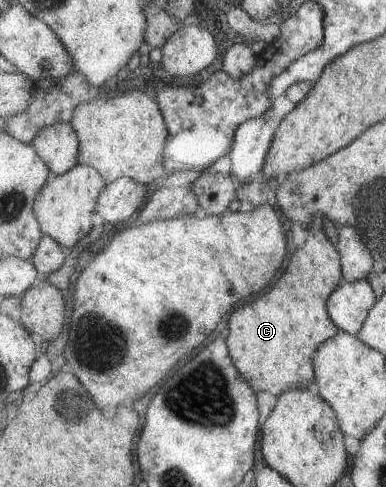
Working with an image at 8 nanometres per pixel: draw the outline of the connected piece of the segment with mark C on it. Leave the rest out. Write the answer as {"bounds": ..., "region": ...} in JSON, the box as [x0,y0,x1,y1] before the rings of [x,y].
{"bounds":[227,213,344,397],"region":[[[322,213],[316,214],[310,219],[307,226],[309,235],[305,244],[291,255],[291,260],[278,278],[276,287],[272,287],[260,299],[232,313],[230,337],[227,337],[229,350],[232,359],[236,361],[236,367],[242,371],[242,375],[248,379],[248,383],[256,391],[270,391],[278,397],[285,391],[308,387],[316,379],[315,363],[312,359],[318,345],[330,340],[340,331],[335,321],[332,321],[327,305],[330,296],[344,282],[343,262],[339,249],[330,243],[324,231],[322,216]]]}

